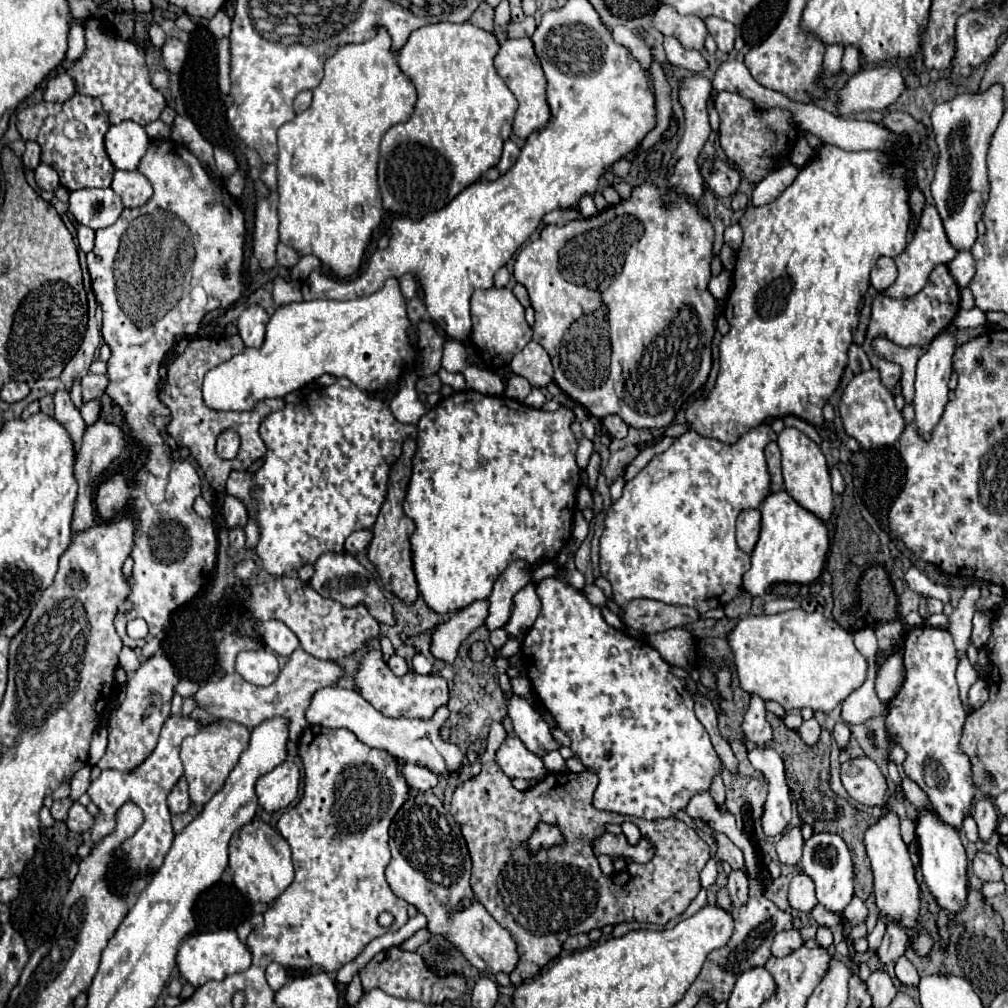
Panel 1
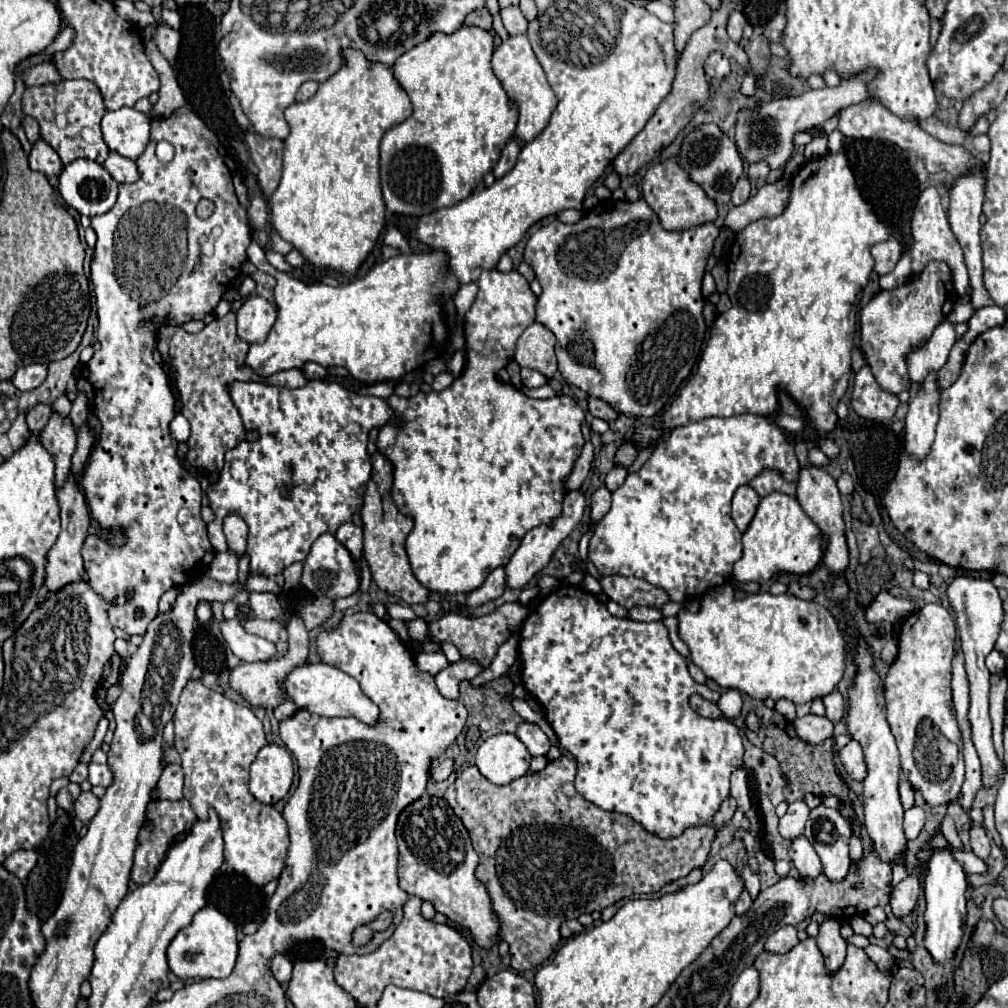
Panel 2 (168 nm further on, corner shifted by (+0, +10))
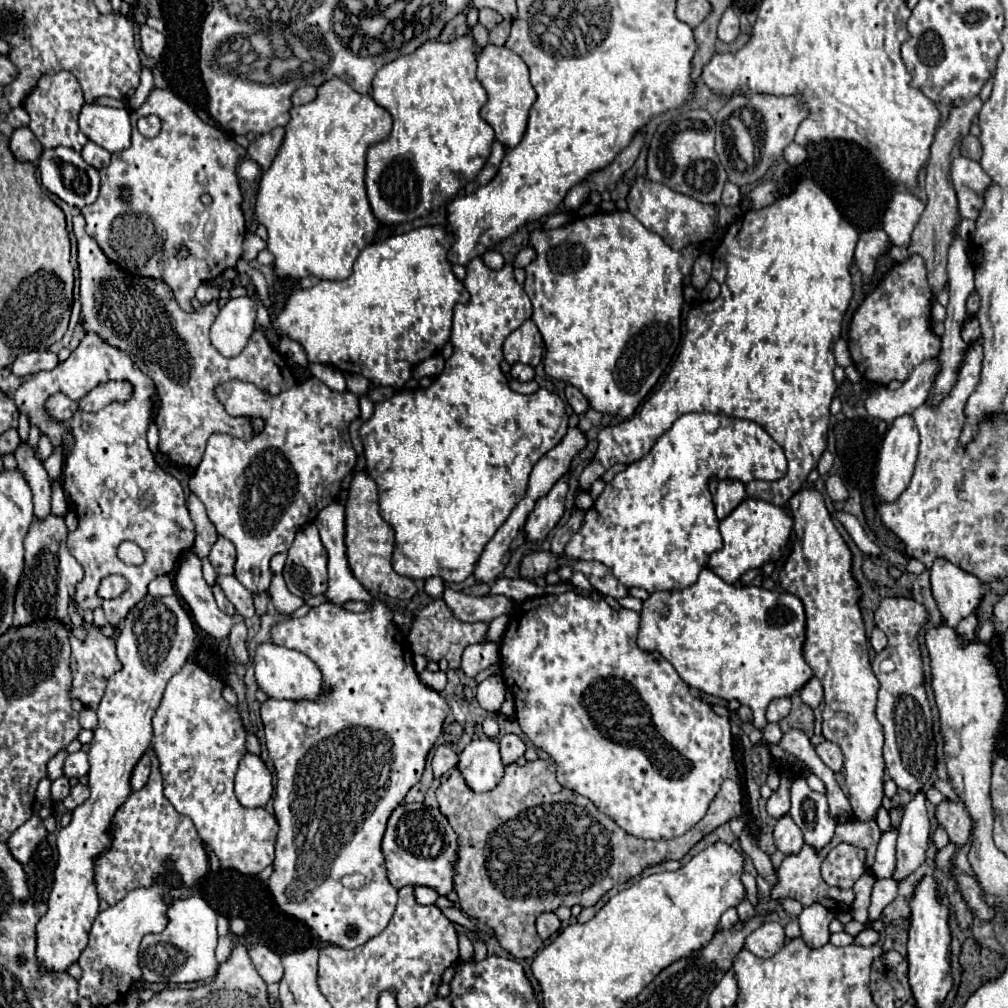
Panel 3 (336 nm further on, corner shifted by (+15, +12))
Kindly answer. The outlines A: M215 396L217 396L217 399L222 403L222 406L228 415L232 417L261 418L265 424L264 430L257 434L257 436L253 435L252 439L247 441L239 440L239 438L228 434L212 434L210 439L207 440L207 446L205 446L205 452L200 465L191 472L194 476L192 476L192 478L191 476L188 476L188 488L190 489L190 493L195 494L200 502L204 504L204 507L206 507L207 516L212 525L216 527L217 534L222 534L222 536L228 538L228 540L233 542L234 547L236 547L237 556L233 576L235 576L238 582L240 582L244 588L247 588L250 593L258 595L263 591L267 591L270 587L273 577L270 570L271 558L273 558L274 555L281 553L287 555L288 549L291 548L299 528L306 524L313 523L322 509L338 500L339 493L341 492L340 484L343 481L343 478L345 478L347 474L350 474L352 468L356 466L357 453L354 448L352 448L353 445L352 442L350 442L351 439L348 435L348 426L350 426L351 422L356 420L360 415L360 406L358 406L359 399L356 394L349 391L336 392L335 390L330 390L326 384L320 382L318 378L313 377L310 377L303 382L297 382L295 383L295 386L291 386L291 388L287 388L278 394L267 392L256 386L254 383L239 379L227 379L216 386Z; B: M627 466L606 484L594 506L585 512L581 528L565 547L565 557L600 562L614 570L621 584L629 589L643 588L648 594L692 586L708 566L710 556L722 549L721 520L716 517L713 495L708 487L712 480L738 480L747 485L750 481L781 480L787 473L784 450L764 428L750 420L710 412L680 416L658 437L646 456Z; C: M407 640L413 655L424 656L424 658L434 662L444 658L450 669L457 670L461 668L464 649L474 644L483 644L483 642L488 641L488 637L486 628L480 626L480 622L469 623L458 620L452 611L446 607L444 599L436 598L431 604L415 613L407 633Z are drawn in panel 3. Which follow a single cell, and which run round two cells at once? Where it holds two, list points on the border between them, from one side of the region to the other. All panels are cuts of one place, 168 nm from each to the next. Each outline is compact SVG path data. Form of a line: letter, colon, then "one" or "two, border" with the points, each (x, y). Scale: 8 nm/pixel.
A: one
B: one
C: one

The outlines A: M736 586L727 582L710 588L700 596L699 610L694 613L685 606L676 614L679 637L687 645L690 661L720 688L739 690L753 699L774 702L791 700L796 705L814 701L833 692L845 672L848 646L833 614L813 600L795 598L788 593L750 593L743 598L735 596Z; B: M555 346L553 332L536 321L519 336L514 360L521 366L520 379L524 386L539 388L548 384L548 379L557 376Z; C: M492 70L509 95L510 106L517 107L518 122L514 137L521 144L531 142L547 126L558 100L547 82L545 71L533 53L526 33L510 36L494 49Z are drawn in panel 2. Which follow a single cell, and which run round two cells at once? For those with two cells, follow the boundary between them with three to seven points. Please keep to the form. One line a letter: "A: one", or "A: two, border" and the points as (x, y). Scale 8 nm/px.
A: one
B: two, border (521, 367), (536, 369), (547, 379)
C: one

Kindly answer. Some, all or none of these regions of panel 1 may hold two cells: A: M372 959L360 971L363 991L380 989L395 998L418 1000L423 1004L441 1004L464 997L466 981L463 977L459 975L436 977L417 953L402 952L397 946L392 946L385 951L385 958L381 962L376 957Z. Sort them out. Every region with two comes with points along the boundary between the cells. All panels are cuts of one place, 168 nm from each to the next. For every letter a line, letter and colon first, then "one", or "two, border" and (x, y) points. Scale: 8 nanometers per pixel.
A: one

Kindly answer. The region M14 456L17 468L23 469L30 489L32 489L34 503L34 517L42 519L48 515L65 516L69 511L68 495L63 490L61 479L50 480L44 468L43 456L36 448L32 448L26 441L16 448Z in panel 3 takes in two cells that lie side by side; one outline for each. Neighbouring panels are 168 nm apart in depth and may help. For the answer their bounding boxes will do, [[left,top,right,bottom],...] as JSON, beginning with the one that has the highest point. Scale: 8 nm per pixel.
[[13,441,52,519],[51,479,69,516]]

